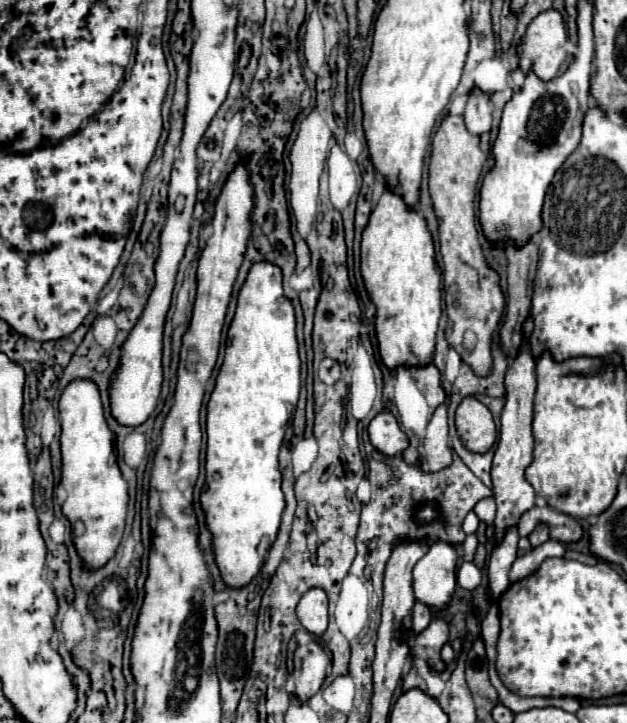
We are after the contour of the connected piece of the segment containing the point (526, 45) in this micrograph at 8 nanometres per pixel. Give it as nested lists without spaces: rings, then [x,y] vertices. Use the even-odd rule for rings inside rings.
[[[557,10],[541,12],[521,36],[517,44],[519,68],[523,74],[535,72],[541,80],[551,80],[557,76],[561,62],[565,60],[563,44],[567,42],[567,32],[563,18]]]

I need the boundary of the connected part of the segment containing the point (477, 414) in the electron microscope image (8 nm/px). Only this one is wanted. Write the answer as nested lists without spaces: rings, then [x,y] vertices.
[[[469,396],[457,408],[455,414],[457,434],[471,452],[487,452],[497,440],[497,428],[493,416],[485,404]]]

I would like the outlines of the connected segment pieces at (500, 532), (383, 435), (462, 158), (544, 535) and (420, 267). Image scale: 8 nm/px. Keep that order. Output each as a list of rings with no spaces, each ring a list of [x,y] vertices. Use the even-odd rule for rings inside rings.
[[[523,350],[511,364],[511,370],[505,378],[507,394],[505,394],[505,408],[501,414],[501,438],[495,450],[491,478],[493,478],[493,494],[497,502],[497,518],[495,518],[495,544],[507,534],[509,528],[517,526],[521,514],[535,506],[535,490],[525,480],[525,470],[533,458],[533,434],[531,434],[531,420],[533,420],[533,394],[535,394],[535,360],[533,356]]]
[[[389,410],[377,414],[371,420],[371,424],[369,424],[369,438],[371,438],[371,444],[381,454],[385,454],[389,458],[403,454],[407,450],[407,446],[409,446],[407,434],[401,430],[397,418]]]
[[[447,114],[435,136],[433,136],[433,152],[431,152],[431,164],[429,164],[429,192],[431,192],[431,200],[435,206],[435,214],[441,220],[439,224],[439,240],[441,240],[441,256],[443,256],[443,296],[445,296],[445,308],[447,308],[447,330],[445,330],[445,338],[447,342],[459,352],[459,356],[463,358],[463,362],[467,362],[475,374],[489,374],[491,370],[491,338],[493,332],[501,320],[503,308],[505,308],[505,298],[503,292],[499,288],[499,276],[487,268],[483,254],[481,254],[481,244],[479,244],[479,232],[475,226],[475,210],[473,210],[473,202],[475,202],[475,188],[485,164],[485,152],[481,150],[481,138],[475,134],[469,134],[469,130],[463,124],[463,116],[453,116]],[[467,330],[473,330],[477,334],[477,344],[473,350],[467,350],[463,346],[463,334]]]
[[[545,524],[537,526],[537,528],[529,534],[531,548],[537,548],[537,546],[541,546],[541,544],[543,544],[543,542],[547,542],[547,540],[549,540],[549,528],[547,528]]]
[[[387,186],[363,230],[361,274],[365,280],[365,288],[377,306],[375,330],[383,364],[391,370],[395,370],[399,364],[429,364],[433,360],[437,322],[441,318],[441,270],[435,262],[435,244],[427,228],[427,220]]]

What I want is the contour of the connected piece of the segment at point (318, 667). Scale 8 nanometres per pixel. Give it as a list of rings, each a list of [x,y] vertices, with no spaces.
[[[315,640],[295,650],[295,670],[293,670],[295,696],[301,702],[307,702],[311,696],[319,692],[327,676],[327,664],[329,658]]]

